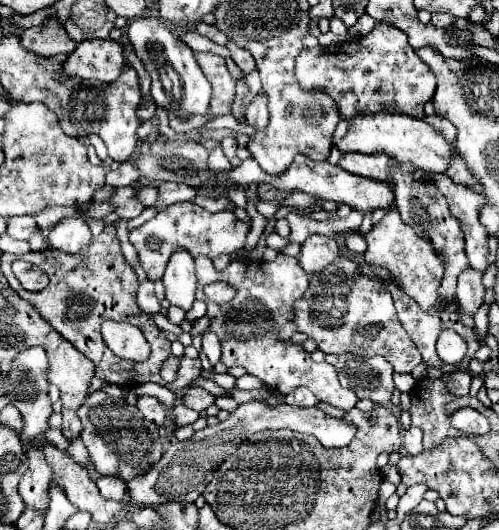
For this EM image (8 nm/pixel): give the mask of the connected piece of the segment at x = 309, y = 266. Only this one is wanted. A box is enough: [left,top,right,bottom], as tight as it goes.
[300,235,340,273]

